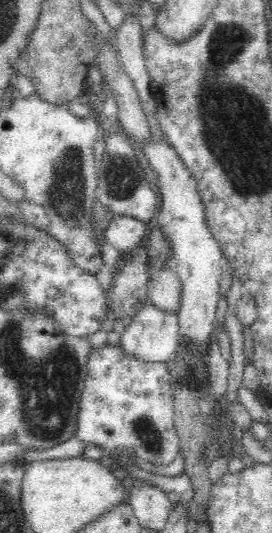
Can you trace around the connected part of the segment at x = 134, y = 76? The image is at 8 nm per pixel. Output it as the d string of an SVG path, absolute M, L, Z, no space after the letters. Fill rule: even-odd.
M126 16L124 25L120 31L116 31L117 50L119 50L119 59L124 71L132 80L134 88L138 91L140 105L146 112L148 123L155 140L161 140L169 144L168 136L162 132L162 129L154 117L155 101L154 89L152 88L151 78L146 67L146 59L143 55L143 46L141 39L141 24L135 18Z

